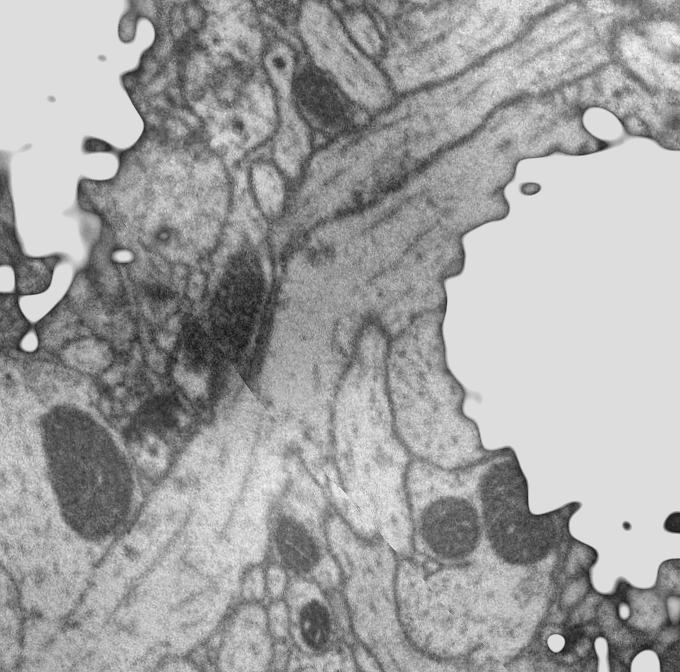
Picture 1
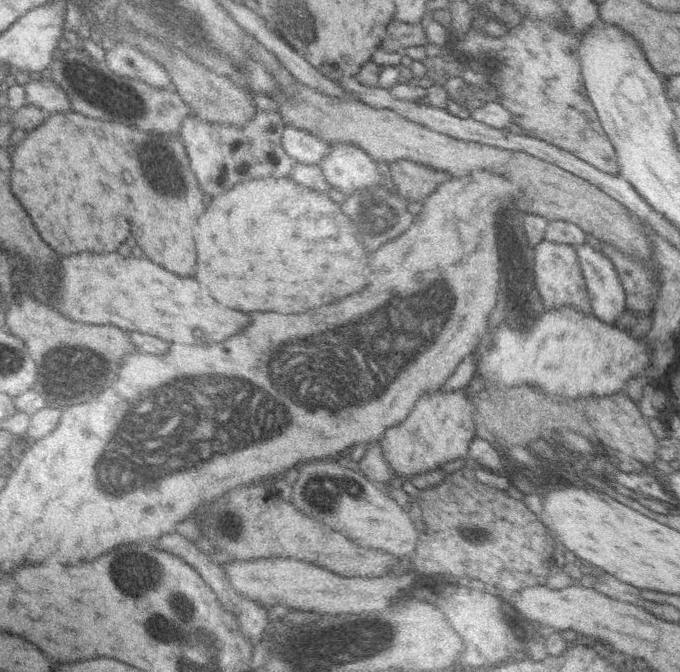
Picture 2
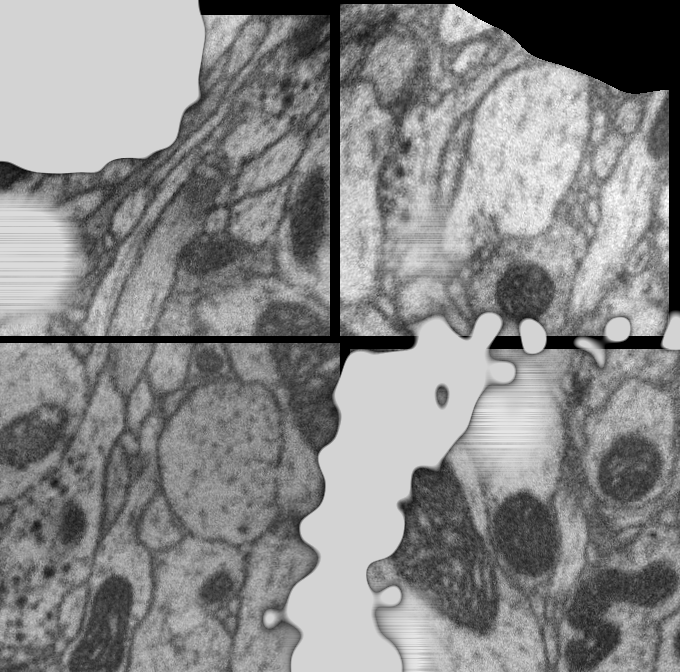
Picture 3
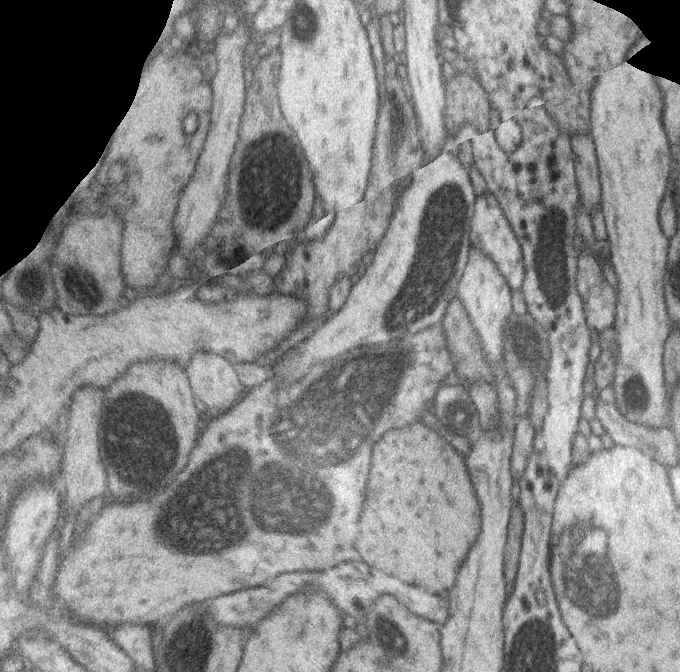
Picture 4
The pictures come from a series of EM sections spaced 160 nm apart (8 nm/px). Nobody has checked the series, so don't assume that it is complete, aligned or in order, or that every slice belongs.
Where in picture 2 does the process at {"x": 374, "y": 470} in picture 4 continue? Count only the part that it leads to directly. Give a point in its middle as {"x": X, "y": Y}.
{"x": 256, "y": 252}

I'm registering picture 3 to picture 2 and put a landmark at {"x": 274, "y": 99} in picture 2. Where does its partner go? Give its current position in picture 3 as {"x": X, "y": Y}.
{"x": 94, "y": 464}

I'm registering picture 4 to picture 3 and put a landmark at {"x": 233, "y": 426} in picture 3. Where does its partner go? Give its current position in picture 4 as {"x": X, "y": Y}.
{"x": 422, "y": 469}

